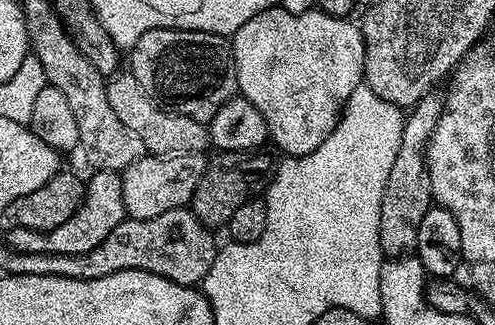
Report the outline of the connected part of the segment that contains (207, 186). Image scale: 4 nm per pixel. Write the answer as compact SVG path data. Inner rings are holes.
M267 151L255 152L220 152L205 167L202 182L194 190L190 211L196 215L198 222L210 230L223 229L234 218L234 210L246 202L257 199L267 192L272 180L274 160L267 156Z

